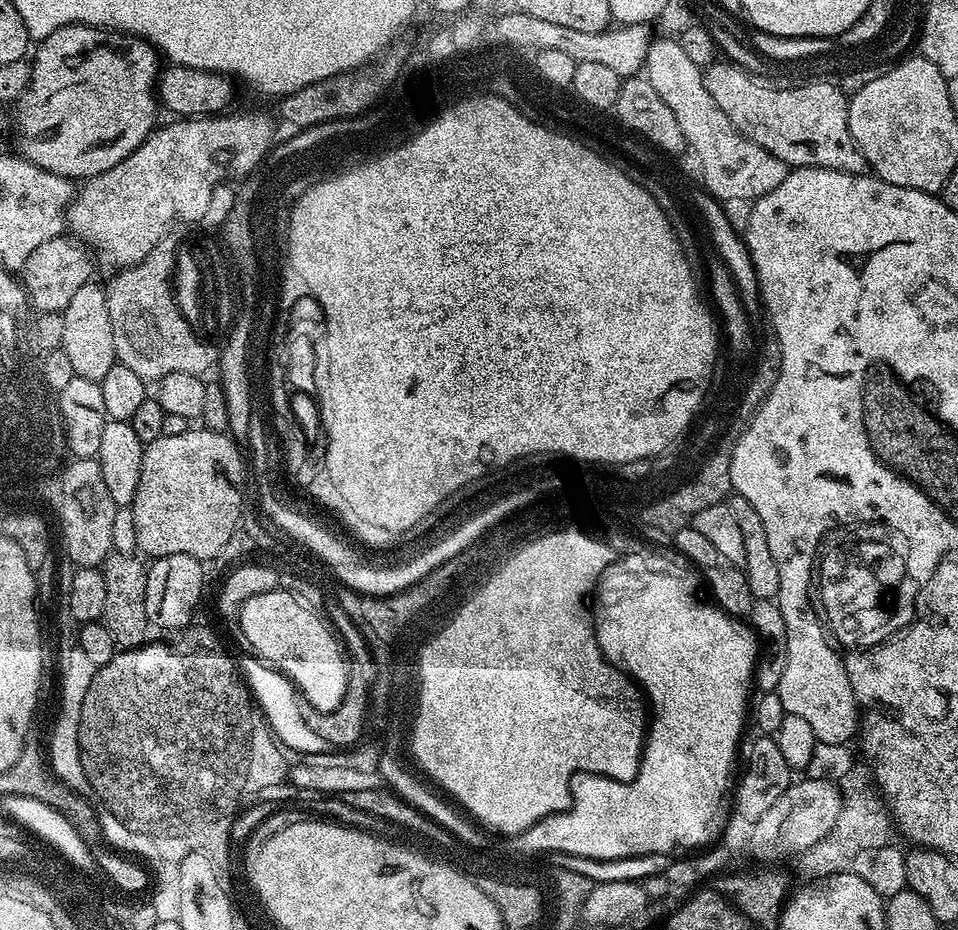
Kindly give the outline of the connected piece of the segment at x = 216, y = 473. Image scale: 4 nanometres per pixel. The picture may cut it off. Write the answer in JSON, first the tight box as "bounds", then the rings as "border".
{"bounds":[130,426,246,562],"border":[[[203,426],[189,427],[186,434],[163,435],[144,445],[142,478],[130,505],[137,549],[148,558],[190,554],[209,562],[219,557],[246,508],[244,466],[246,470],[245,453],[231,435]]]}

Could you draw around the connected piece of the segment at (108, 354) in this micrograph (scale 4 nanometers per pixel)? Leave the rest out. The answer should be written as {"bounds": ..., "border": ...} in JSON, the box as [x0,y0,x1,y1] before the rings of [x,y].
{"bounds":[62,282,117,381],"border":[[[96,282],[78,286],[74,298],[65,306],[62,313],[62,342],[66,358],[70,358],[70,366],[74,366],[77,377],[81,380],[99,381],[106,378],[110,366],[117,364],[114,350],[114,330],[110,330],[110,310],[108,294]]]}

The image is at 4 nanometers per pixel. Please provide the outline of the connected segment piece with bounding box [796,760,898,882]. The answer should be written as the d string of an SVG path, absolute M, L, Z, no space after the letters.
M855 761L849 773L844 774L838 781L843 804L830 833L821 841L816 842L809 850L801 852L796 858L798 872L806 882L849 872L852 868L852 860L859 851L871 847L888 846L896 842L895 836L898 836L898 832L887 805L875 791L872 793L867 790L874 776L872 767L867 761L861 761Z

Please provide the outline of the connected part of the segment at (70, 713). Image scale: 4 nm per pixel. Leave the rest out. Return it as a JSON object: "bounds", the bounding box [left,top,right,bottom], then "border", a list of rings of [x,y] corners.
{"bounds":[46,648,97,796],"border":[[[81,648],[70,651],[69,658],[58,660],[60,667],[60,713],[56,716],[56,725],[52,728],[52,737],[46,744],[46,756],[50,761],[50,771],[70,790],[74,790],[79,796],[88,796],[92,787],[82,770],[80,761],[80,751],[78,750],[78,718],[82,710],[82,698],[86,698],[86,690],[90,690],[90,682],[94,678],[97,665],[90,662],[88,657]]]}

